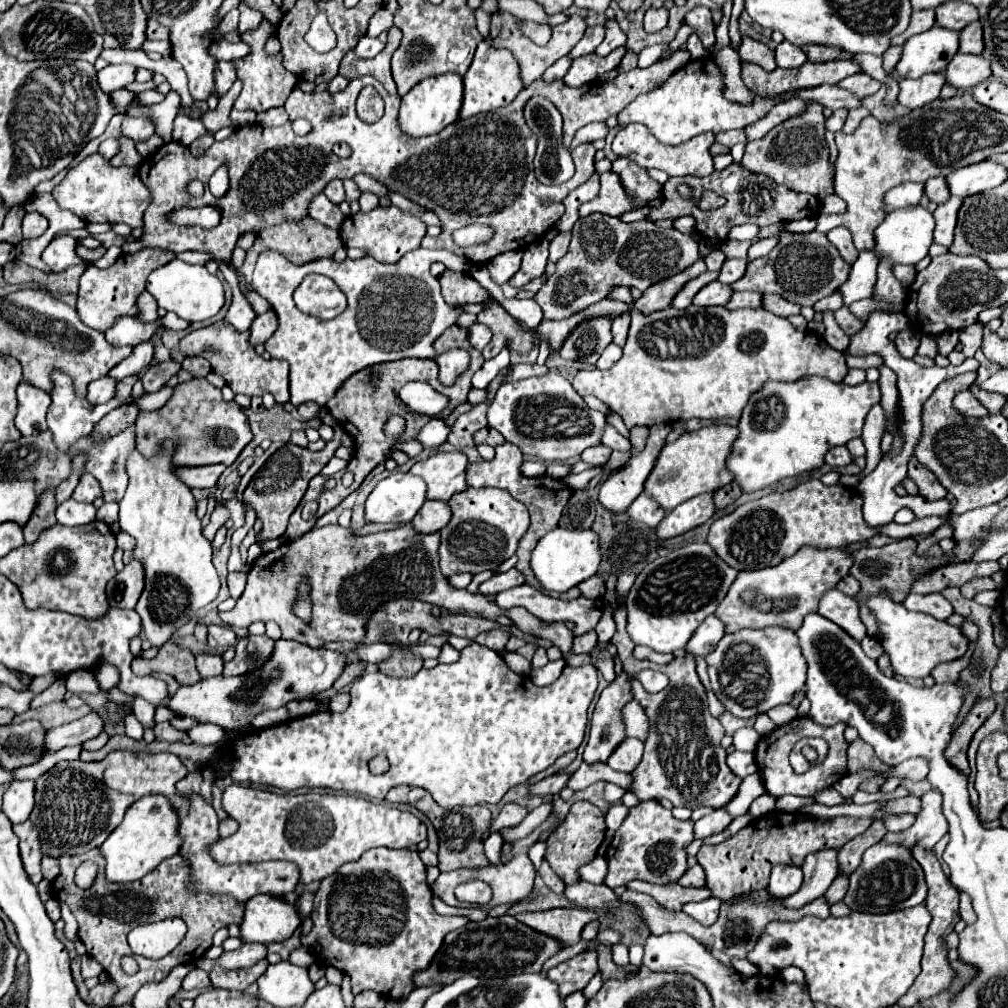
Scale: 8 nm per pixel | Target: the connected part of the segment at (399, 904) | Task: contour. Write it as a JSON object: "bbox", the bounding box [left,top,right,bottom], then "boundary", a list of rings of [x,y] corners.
{"bbox":[301,849,469,999],"boundary":[[[373,849],[365,857],[373,857],[371,865],[363,873],[359,869],[349,869],[347,873],[335,871],[333,875],[321,881],[319,891],[315,893],[315,909],[311,913],[313,929],[309,935],[301,937],[301,943],[311,947],[315,955],[323,961],[323,965],[333,965],[343,973],[351,975],[353,993],[361,993],[365,989],[373,989],[391,999],[407,997],[413,985],[413,973],[425,969],[433,955],[439,951],[443,937],[459,927],[469,923],[467,917],[461,915],[439,915],[431,905],[431,887],[425,881],[425,865],[419,859],[417,851],[409,849]]]}

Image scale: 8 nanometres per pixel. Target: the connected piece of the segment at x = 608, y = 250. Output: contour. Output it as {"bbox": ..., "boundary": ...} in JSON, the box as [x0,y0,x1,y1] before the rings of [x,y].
{"bbox":[535,213,699,321],"boundary":[[[605,213],[579,217],[571,233],[573,237],[567,255],[557,261],[555,273],[535,295],[543,315],[555,315],[557,321],[605,299],[613,285],[645,291],[645,287],[685,271],[699,259],[699,243],[691,233],[661,229],[653,223],[625,223],[621,217]]]}

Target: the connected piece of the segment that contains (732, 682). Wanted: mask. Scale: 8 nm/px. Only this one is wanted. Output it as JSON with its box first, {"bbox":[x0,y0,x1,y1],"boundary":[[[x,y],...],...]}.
{"bbox":[705,627,807,717],"boundary":[[[767,627],[761,631],[737,631],[725,635],[705,657],[709,665],[711,689],[727,711],[737,717],[755,717],[769,709],[791,703],[795,693],[805,687],[807,663],[799,641],[791,629]]]}

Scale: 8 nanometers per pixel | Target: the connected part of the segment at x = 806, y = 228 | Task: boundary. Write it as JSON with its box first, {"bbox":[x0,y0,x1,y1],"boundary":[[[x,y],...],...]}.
{"bbox":[781,219,815,233],"boundary":[[[801,219],[801,221],[789,221],[787,227],[781,229],[783,233],[809,233],[815,229],[815,219]]]}

